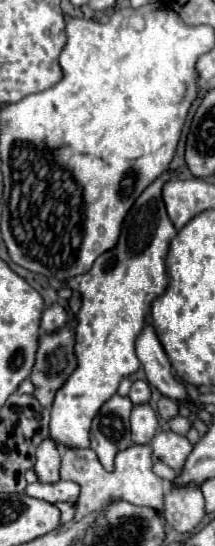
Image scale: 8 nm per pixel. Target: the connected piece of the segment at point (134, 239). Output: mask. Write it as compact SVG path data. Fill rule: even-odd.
M165 170L151 186L145 188L145 192L135 200L133 208L129 210L125 222L123 222L123 230L119 236L119 242L113 250L105 252L103 256L99 256L93 264L93 268L89 270L89 274L81 274L69 280L69 288L79 290L81 298L83 298L83 306L77 314L77 344L75 344L75 352L79 356L79 368L71 374L71 380L67 380L67 384L57 392L55 402L51 406L51 438L57 444L65 444L65 446L79 446L79 448L87 448L89 446L89 426L91 420L95 418L95 414L99 412L99 408L103 406L105 400L109 400L117 388L123 376L131 376L141 364L135 356L135 338L141 334L151 302L161 296L167 288L167 270L165 270L165 254L167 254L167 244L171 238L177 236L175 226L171 224L165 204L163 204L163 186L171 180L171 170Z

